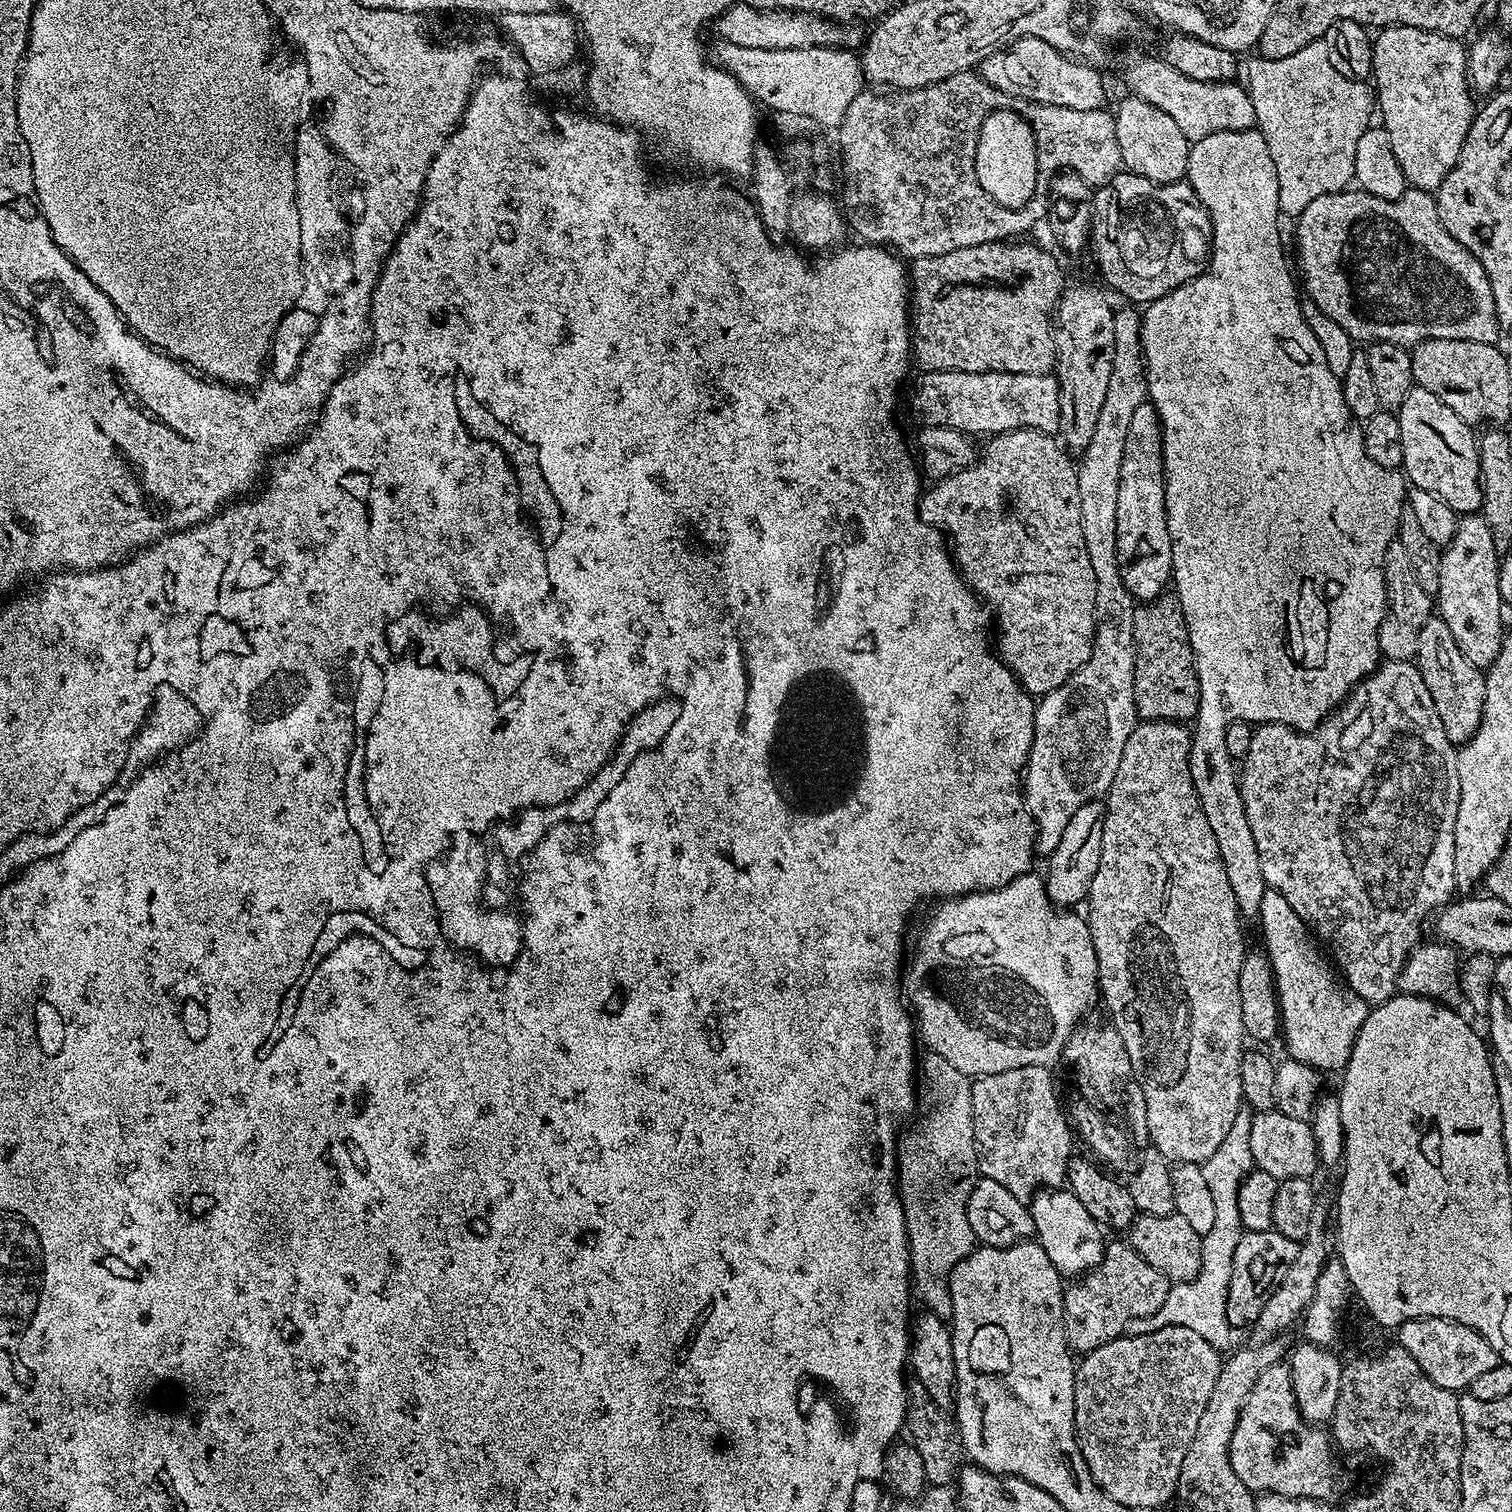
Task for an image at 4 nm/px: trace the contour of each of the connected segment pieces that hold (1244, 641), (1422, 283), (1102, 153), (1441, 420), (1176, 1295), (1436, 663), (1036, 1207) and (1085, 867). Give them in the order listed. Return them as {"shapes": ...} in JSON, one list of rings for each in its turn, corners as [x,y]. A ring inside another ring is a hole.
{"shapes":[[[[1245,130],[1215,132],[1195,141],[1188,154],[1186,180],[1192,183],[1197,196],[1195,199],[1212,221],[1208,267],[1202,275],[1178,286],[1143,309],[1140,316],[1140,347],[1148,377],[1148,396],[1160,415],[1160,426],[1164,430],[1164,505],[1172,543],[1171,583],[1175,595],[1180,597],[1200,683],[1200,709],[1194,721],[1196,729],[1193,727],[1190,732],[1190,778],[1194,782],[1202,814],[1206,814],[1206,822],[1210,822],[1210,830],[1214,830],[1214,842],[1218,842],[1218,854],[1222,858],[1226,878],[1230,878],[1230,890],[1234,890],[1241,917],[1256,918],[1260,914],[1266,885],[1262,878],[1262,862],[1258,862],[1258,846],[1254,846],[1250,822],[1246,822],[1244,817],[1240,785],[1234,782],[1234,772],[1232,776],[1234,759],[1227,752],[1225,732],[1236,721],[1247,721],[1252,726],[1275,721],[1297,730],[1315,730],[1325,717],[1343,705],[1349,692],[1365,676],[1376,671],[1382,660],[1378,630],[1388,610],[1384,555],[1386,546],[1397,539],[1400,505],[1406,500],[1406,480],[1397,469],[1378,466],[1378,462],[1366,454],[1364,434],[1354,423],[1354,417],[1346,406],[1341,377],[1330,374],[1326,356],[1322,354],[1318,340],[1314,338],[1310,326],[1306,326],[1300,312],[1302,300],[1298,295],[1298,284],[1289,257],[1288,260],[1284,257],[1284,248],[1280,245],[1280,224],[1276,221],[1282,216],[1278,206],[1278,174],[1274,170],[1274,158],[1270,158],[1266,138],[1259,130]]],[[[1359,190],[1331,192],[1322,198],[1314,198],[1314,202],[1310,202],[1310,206],[1306,206],[1306,210],[1302,210],[1302,214],[1295,221],[1295,224],[1297,248],[1294,264],[1298,269],[1298,280],[1302,285],[1303,295],[1314,306],[1318,306],[1318,310],[1322,310],[1322,314],[1326,314],[1326,318],[1330,318],[1330,322],[1338,322],[1338,326],[1342,326],[1342,330],[1346,330],[1346,334],[1352,341],[1364,340],[1363,342],[1375,342],[1377,344],[1415,346],[1424,340],[1433,340],[1434,338],[1486,342],[1487,344],[1496,344],[1501,339],[1502,326],[1496,315],[1493,294],[1490,290],[1489,279],[1486,278],[1486,272],[1482,270],[1482,266],[1476,258],[1470,255],[1458,241],[1450,238],[1446,226],[1442,226],[1442,218],[1438,218],[1438,206],[1433,193],[1408,190],[1405,191],[1402,198],[1387,200]]],[[[1033,103],[1027,108],[1026,119],[1036,139],[1037,170],[1041,177],[1065,172],[1082,178],[1089,186],[1104,186],[1121,171],[1116,118],[1111,111],[1070,110],[1066,106]]],[[[1415,386],[1410,394],[1406,394],[1398,415],[1402,426],[1402,472],[1407,483],[1414,488],[1430,490],[1430,494],[1442,498],[1442,502],[1446,502],[1458,514],[1479,513],[1484,503],[1480,485],[1480,450],[1477,433],[1472,433],[1475,432],[1473,425],[1462,422],[1462,418],[1458,418],[1458,414],[1454,414],[1454,410],[1446,406],[1446,402],[1430,394],[1430,390]]],[[[1240,1109],[1218,1150],[1201,1165],[1206,1186],[1214,1197],[1214,1226],[1211,1227],[1210,1234],[1203,1236],[1200,1242],[1204,1259],[1200,1273],[1189,1283],[1169,1287],[1166,1302],[1162,1302],[1162,1306],[1154,1310],[1154,1314],[1138,1321],[1140,1332],[1162,1330],[1166,1326],[1186,1326],[1186,1330],[1202,1334],[1202,1338],[1206,1338],[1206,1342],[1210,1342],[1210,1346],[1218,1350],[1233,1347],[1234,1330],[1226,1316],[1226,1300],[1234,1266],[1234,1246],[1238,1246],[1242,1235],[1238,1208],[1239,1188],[1254,1166],[1249,1142],[1252,1118],[1253,1113],[1249,1109]]],[[[1433,614],[1422,626],[1422,634],[1418,634],[1416,668],[1422,674],[1422,682],[1426,682],[1426,690],[1430,690],[1430,698],[1434,698],[1434,706],[1438,710],[1438,718],[1442,718],[1442,730],[1446,730],[1446,738],[1457,746],[1463,746],[1471,740],[1482,722],[1486,686],[1485,673],[1473,666],[1458,650],[1458,642],[1454,642],[1454,634],[1450,634],[1450,626]]],[[[1041,1190],[1032,1197],[1030,1211],[1036,1227],[1034,1236],[1046,1250],[1046,1258],[1068,1278],[1076,1278],[1097,1268],[1104,1257],[1105,1233],[1101,1225],[1082,1207],[1082,1202],[1074,1198],[1071,1190]],[[1101,1232],[1101,1233],[1100,1233]],[[1080,1272],[1080,1273],[1079,1273]],[[1077,1275],[1077,1276],[1076,1276]]],[[[1088,801],[1066,822],[1058,846],[1047,857],[1048,872],[1045,871],[1044,874],[1048,899],[1053,904],[1062,908],[1076,906],[1072,904],[1079,901],[1081,903],[1087,897],[1089,882],[1093,880],[1101,861],[1103,813],[1104,806],[1101,801]]]]}

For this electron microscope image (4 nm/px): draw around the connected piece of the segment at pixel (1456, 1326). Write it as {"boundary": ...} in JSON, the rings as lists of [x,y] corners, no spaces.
{"boundary":[[[1426,1318],[1407,1320],[1398,1330],[1399,1345],[1415,1358],[1423,1372],[1438,1386],[1455,1392],[1467,1389],[1474,1378],[1485,1370],[1494,1370],[1502,1363],[1500,1355],[1493,1350],[1490,1342],[1472,1328],[1450,1319]]]}

